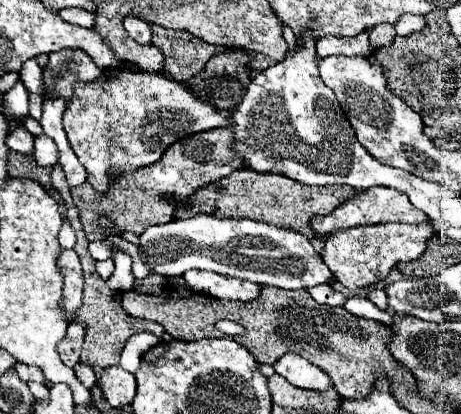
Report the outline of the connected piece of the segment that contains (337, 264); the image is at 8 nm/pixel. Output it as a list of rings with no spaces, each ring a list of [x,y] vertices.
[[[432,221],[420,225],[404,225],[404,223],[386,223],[386,225],[364,225],[364,227],[348,227],[330,231],[324,237],[322,259],[334,277],[348,289],[364,289],[376,285],[378,281],[386,279],[392,267],[400,261],[414,261],[418,259],[430,237],[434,235]]]

